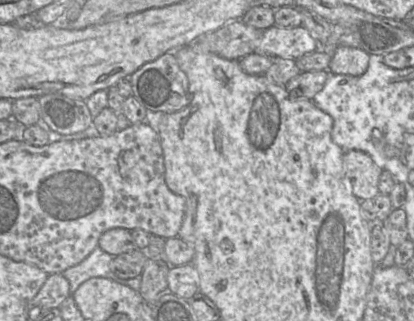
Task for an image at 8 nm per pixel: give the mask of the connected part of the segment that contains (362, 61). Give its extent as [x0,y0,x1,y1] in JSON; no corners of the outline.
[329,46,371,75]

